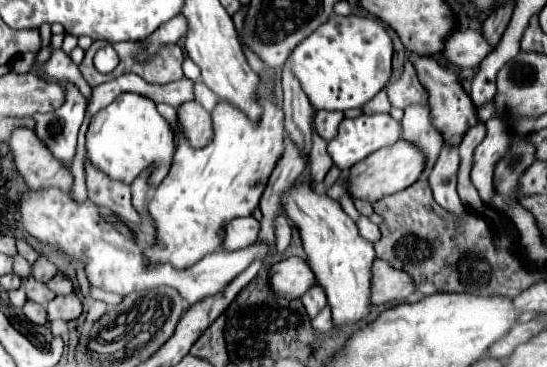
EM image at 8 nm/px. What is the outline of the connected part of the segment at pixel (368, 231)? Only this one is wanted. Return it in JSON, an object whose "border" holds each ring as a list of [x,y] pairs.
{"border":[[[361,217],[359,219],[359,223],[357,223],[357,227],[359,227],[359,235],[361,237],[365,237],[367,241],[377,241],[381,235],[379,235],[379,227],[377,225],[373,225],[367,217]]]}

